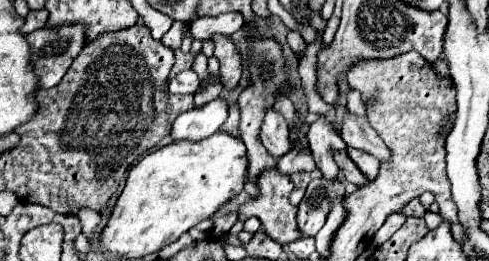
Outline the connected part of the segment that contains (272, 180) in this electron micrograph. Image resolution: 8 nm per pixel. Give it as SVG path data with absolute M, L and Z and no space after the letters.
M275 167L265 169L259 177L257 177L257 187L259 187L259 195L251 201L245 201L239 207L239 221L245 221L249 217L257 217L263 223L263 231L277 243L287 245L295 239L299 239L299 231L297 231L297 223L295 223L295 211L297 207L293 207L287 199L287 195L293 191L293 181L287 175L281 175Z

